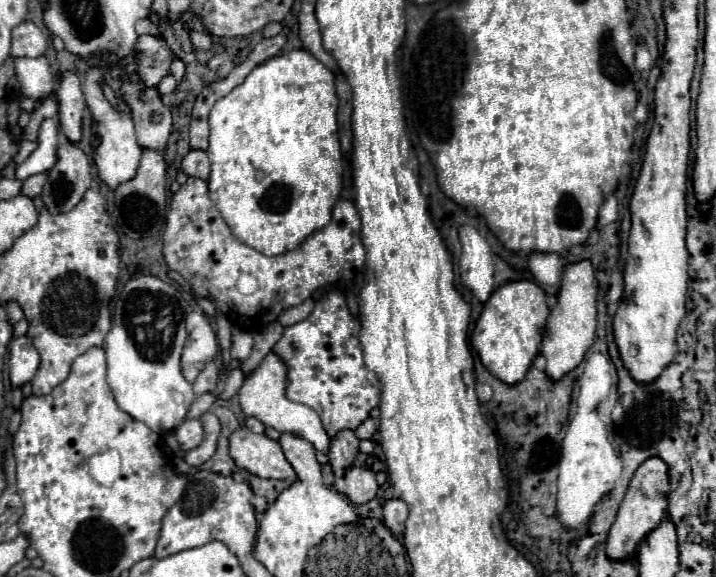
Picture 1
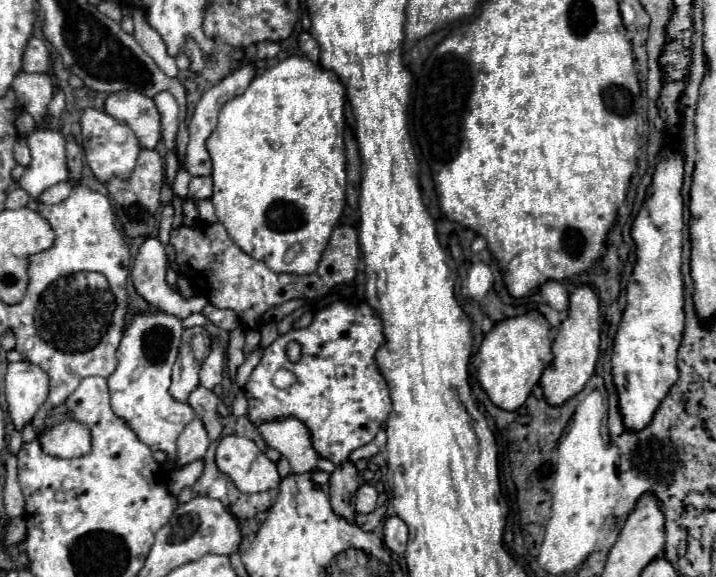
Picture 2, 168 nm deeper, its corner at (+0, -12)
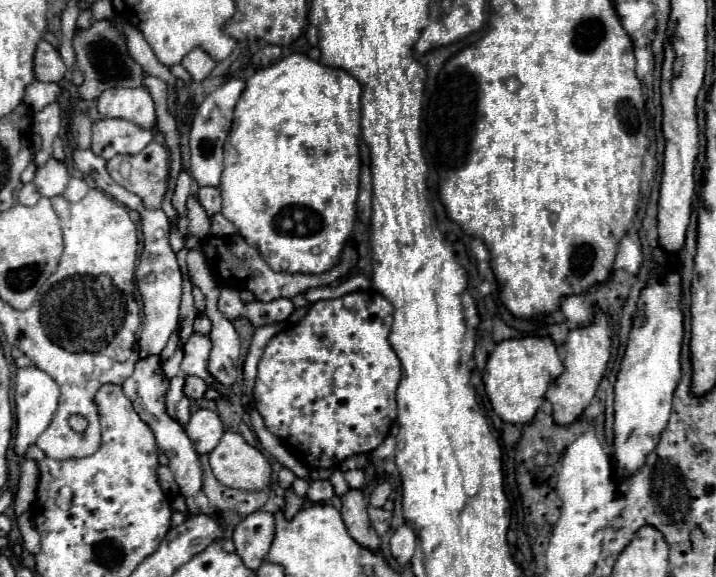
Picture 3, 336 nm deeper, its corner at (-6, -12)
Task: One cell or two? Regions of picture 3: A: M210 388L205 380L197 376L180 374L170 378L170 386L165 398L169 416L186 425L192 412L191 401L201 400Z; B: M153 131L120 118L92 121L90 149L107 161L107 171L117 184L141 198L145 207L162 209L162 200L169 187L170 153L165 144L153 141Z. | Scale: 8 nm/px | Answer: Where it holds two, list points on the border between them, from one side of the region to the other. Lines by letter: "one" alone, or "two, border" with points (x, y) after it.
A: two, border (184, 375), (183, 390), (191, 400)
B: two, border (152, 141), (136, 153), (114, 155), (107, 161)

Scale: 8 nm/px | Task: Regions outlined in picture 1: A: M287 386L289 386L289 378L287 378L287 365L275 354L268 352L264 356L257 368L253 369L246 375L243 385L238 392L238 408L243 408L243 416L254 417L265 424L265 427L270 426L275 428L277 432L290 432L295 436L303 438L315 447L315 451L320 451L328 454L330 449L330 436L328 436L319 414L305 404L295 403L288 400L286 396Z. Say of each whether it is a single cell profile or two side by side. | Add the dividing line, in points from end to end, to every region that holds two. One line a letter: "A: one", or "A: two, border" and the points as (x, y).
A: one

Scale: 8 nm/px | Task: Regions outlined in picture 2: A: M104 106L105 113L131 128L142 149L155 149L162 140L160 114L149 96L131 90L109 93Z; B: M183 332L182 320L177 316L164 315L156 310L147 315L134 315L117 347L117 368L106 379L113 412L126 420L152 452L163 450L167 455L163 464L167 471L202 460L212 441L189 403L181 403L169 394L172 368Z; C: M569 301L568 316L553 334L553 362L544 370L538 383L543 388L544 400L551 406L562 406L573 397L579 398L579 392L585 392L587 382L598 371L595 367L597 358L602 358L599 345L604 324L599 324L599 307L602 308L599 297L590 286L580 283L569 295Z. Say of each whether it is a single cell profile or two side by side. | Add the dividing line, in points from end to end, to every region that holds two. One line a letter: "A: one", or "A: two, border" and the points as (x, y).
A: one
B: two, border (196, 417), (180, 432), (176, 439), (176, 461), (178, 466)
C: one

